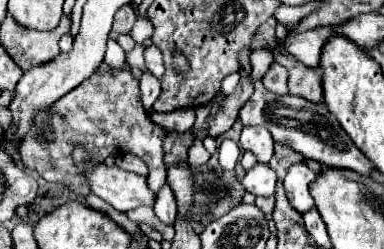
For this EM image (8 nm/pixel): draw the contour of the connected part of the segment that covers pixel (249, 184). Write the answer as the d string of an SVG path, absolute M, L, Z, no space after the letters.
M257 164L243 178L245 190L263 198L269 198L275 194L275 184L277 184L277 176L269 168L269 164Z

